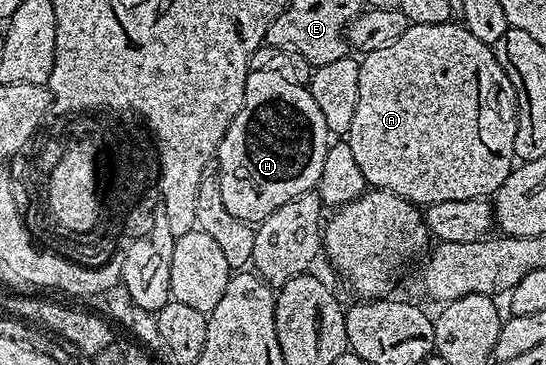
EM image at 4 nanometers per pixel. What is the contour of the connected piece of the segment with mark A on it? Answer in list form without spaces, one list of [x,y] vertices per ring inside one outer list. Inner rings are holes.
[[[445,24],[429,26],[416,39],[405,41],[394,50],[386,50],[375,59],[376,62],[360,76],[360,107],[356,113],[354,137],[350,145],[354,152],[354,160],[358,160],[358,168],[362,168],[362,176],[366,176],[369,187],[373,190],[384,190],[394,197],[411,202],[417,208],[448,208],[453,204],[480,204],[493,194],[499,195],[509,185],[508,177],[512,174],[512,165],[517,165],[516,127],[518,111],[516,109],[516,93],[514,84],[510,84],[510,76],[506,76],[504,63],[493,47],[482,44],[462,24]]]

